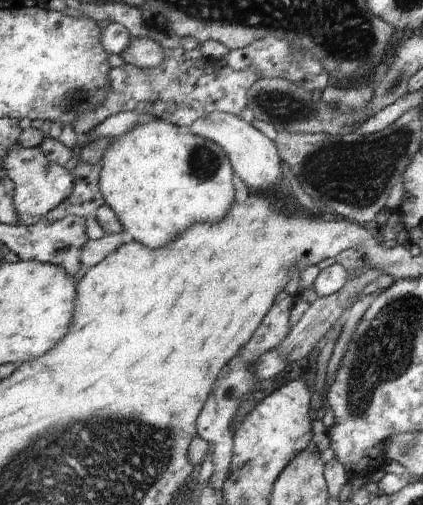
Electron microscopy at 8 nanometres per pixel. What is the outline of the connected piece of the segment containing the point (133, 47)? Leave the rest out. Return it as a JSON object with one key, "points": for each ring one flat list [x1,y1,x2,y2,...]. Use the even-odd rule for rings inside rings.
{"points":[[149,38,130,40,130,46,122,52,121,57,126,63,136,64,142,68,158,68,167,60,168,49]]}

